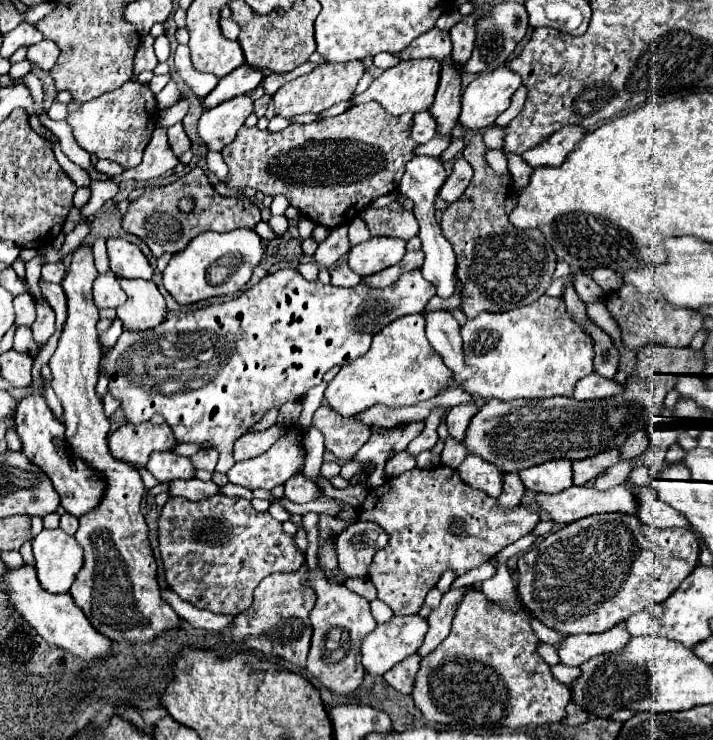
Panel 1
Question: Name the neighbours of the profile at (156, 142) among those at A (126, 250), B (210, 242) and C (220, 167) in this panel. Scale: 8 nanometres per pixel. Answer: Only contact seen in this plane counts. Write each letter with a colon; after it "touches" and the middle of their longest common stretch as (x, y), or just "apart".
A: apart
B: apart
C: apart

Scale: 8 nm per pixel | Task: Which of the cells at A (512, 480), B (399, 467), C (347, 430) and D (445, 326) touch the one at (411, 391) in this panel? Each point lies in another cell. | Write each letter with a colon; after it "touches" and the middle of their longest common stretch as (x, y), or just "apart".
A: apart
B: apart
C: touches (341, 414)
D: touches (436, 350)

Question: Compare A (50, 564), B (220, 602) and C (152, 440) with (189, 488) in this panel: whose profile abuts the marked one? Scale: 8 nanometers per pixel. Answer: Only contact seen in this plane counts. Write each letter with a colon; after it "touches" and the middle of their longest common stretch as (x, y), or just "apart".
A: apart
B: touches (194, 500)
C: apart

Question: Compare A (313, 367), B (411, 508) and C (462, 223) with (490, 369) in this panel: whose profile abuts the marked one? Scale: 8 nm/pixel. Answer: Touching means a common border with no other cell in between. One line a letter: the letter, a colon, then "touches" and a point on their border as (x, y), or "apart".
A: apart
B: apart
C: touches (506, 310)

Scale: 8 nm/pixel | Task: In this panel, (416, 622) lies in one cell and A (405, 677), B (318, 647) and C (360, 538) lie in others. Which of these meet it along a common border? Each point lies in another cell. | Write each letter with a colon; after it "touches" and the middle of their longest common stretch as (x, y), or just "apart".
A: touches (399, 662)
B: touches (360, 648)
C: apart

